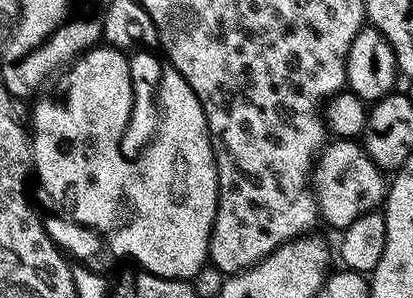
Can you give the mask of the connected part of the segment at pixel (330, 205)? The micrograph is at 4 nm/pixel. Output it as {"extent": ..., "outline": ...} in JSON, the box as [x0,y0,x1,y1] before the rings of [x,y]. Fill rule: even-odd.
{"extent":[310,138,387,230],"outline":[[[335,138],[328,141],[318,153],[310,173],[310,188],[316,199],[320,219],[336,230],[343,230],[357,216],[376,209],[384,201],[387,180],[358,141]]]}

